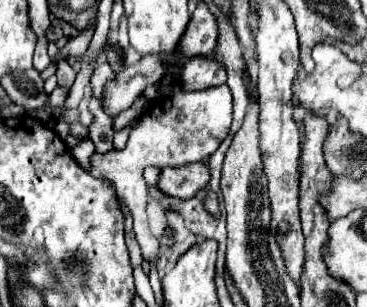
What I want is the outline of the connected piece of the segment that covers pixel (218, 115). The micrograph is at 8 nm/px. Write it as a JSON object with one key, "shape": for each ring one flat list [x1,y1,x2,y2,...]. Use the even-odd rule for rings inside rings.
{"shape":[[226,84,202,92,174,92,172,98,154,104,150,112,136,122,136,126,130,132,128,144,122,152,112,150,108,154,94,154,90,174,110,180,116,186,118,196,128,204,134,216,136,240,146,260,150,260,150,256,154,256,154,260,158,258,156,256,158,240,148,230,146,184,142,184,142,170,146,166,166,168,208,160,222,144,222,140,228,136,230,124,232,124,232,94]]}

